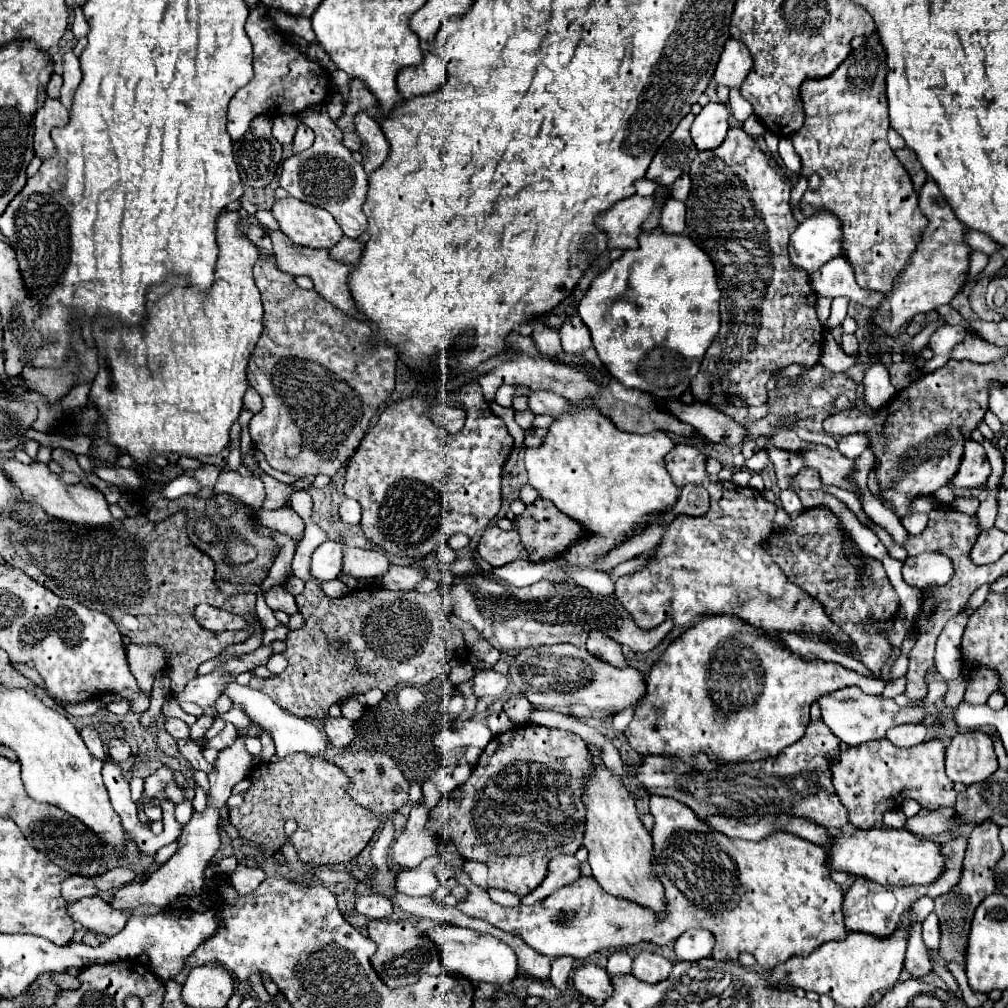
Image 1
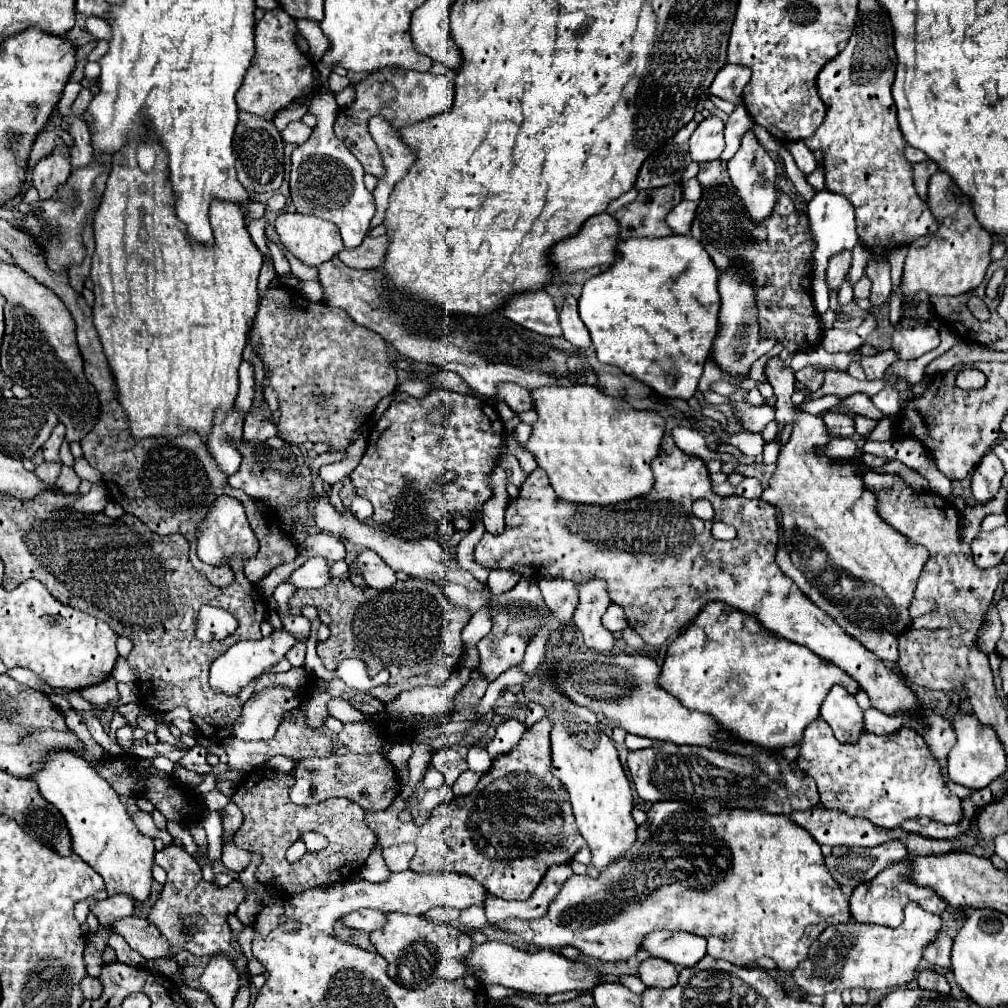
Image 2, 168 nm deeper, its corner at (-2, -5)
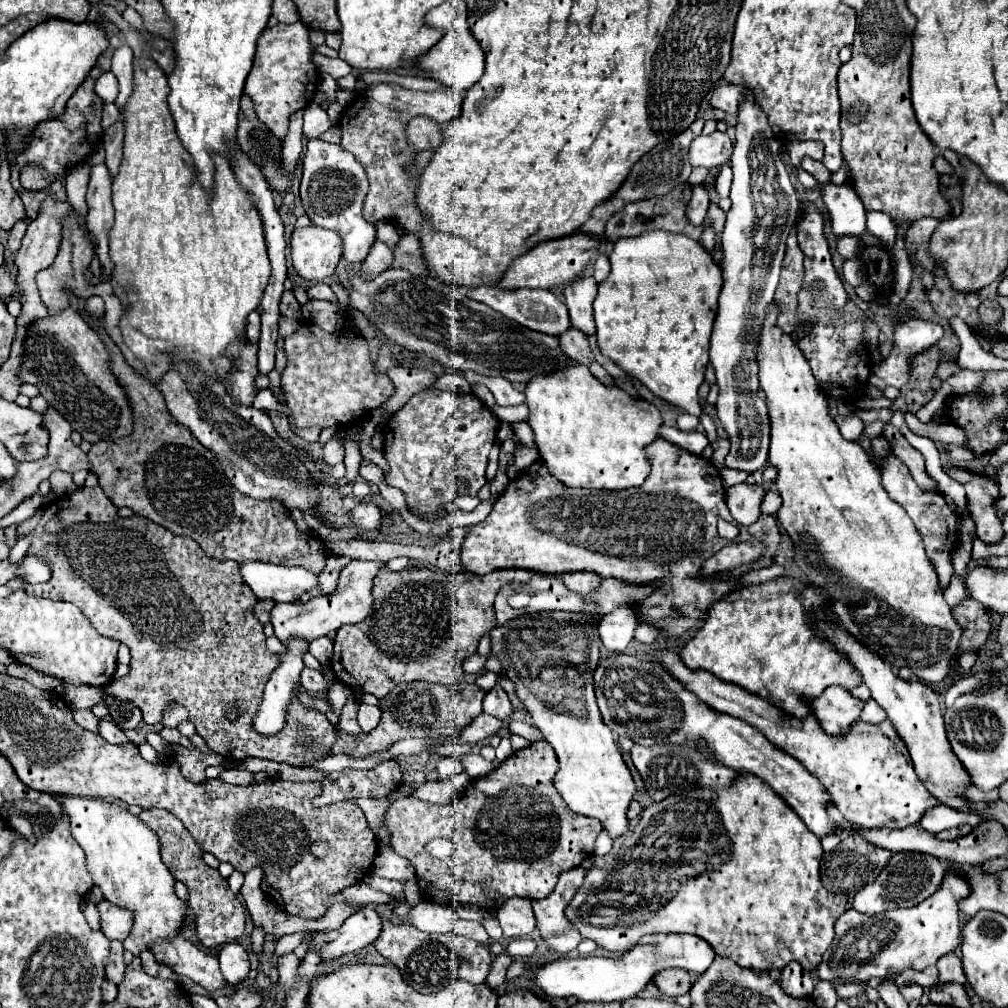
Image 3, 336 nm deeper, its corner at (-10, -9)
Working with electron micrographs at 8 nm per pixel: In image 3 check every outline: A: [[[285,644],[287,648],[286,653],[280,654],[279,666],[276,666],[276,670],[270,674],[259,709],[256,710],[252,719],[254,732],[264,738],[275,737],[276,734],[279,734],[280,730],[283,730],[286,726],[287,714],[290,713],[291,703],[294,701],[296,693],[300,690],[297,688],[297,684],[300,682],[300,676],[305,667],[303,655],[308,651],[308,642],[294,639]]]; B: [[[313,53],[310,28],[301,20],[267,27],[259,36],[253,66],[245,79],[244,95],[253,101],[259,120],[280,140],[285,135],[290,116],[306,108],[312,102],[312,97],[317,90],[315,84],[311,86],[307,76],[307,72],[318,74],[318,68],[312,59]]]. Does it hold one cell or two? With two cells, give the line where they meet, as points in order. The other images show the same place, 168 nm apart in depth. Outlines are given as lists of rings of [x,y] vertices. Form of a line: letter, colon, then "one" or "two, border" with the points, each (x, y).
A: one
B: one

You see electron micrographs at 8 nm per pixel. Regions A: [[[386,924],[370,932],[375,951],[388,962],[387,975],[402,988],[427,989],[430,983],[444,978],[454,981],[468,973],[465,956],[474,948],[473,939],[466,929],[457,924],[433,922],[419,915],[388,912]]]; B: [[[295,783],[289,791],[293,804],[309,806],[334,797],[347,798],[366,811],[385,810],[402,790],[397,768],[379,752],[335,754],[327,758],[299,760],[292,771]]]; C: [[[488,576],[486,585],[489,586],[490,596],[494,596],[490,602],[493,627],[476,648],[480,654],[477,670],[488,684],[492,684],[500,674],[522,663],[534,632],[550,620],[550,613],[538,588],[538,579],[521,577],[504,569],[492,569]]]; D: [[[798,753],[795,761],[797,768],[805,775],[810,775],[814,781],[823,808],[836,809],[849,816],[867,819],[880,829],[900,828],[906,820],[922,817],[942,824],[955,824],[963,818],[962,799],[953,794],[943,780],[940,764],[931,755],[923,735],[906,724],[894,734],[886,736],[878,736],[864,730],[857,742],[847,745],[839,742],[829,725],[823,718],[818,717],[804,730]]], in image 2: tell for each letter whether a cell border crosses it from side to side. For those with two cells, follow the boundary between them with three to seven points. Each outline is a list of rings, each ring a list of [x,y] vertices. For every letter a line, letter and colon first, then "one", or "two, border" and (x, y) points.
A: one
B: one
C: two, border (522, 577), (507, 591), (494, 597)
D: one

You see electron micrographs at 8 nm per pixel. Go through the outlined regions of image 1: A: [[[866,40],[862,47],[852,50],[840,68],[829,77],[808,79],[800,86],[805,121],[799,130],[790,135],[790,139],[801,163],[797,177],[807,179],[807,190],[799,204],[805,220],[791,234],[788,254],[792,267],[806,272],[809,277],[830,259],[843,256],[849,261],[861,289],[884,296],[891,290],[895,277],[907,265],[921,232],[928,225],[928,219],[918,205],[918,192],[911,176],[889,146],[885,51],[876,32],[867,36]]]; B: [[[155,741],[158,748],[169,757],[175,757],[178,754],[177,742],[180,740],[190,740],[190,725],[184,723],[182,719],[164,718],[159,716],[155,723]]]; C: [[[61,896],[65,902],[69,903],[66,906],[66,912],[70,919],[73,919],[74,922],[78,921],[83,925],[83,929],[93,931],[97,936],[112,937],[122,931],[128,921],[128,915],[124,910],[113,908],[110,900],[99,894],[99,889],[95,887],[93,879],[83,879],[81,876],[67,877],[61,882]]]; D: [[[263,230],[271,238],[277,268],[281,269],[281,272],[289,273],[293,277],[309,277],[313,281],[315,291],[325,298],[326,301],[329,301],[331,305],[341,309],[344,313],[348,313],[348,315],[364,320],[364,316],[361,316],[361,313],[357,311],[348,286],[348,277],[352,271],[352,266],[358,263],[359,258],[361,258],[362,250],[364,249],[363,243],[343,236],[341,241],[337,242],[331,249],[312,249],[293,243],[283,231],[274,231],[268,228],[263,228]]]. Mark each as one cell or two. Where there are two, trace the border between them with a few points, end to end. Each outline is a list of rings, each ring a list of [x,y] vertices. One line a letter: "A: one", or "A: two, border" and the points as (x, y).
A: two, border (805, 218), (819, 210), (830, 212), (840, 225), (842, 255)
B: two, border (164, 718), (164, 728), (176, 742)
C: two, border (98, 894), (82, 896), (69, 903)
D: two, border (328, 250), (327, 252), (332, 258), (352, 265)

